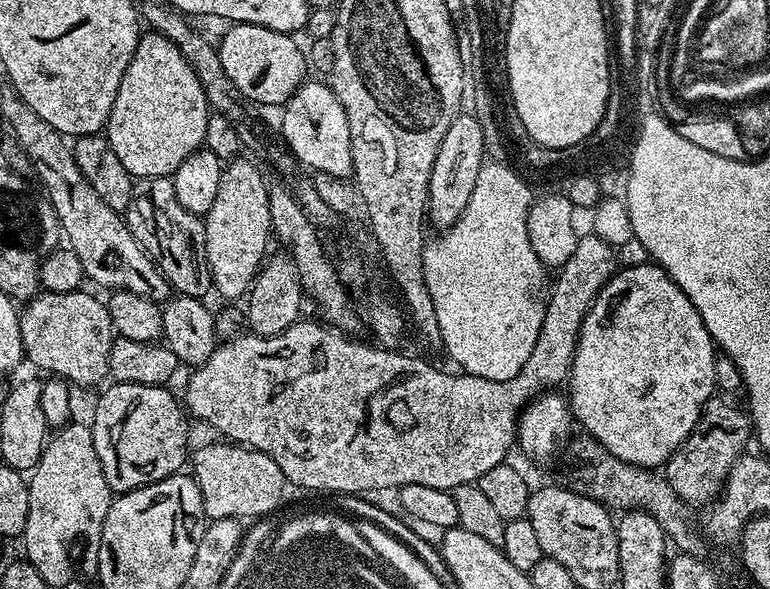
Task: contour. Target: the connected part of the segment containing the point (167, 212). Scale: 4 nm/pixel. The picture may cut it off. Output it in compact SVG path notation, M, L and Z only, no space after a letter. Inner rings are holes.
M145 176L132 185L132 201L126 213L128 228L146 253L181 296L207 297L212 275L204 249L204 221L178 202L167 176Z

